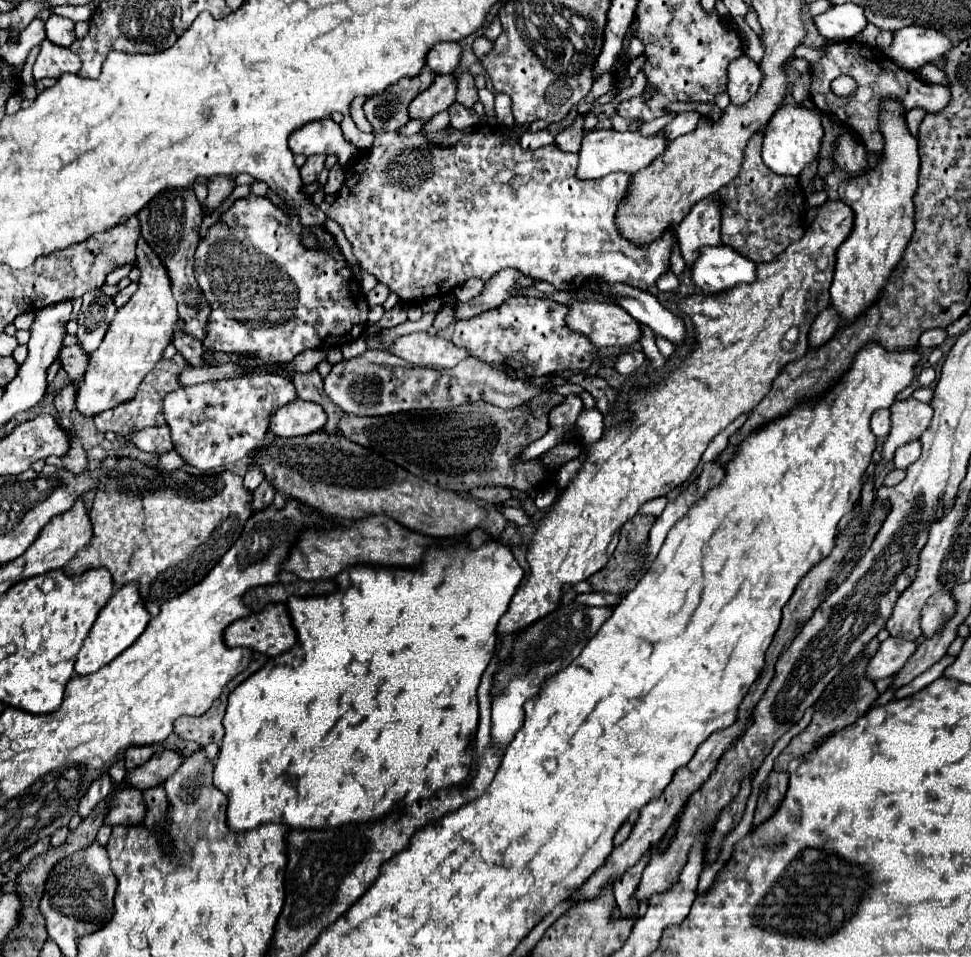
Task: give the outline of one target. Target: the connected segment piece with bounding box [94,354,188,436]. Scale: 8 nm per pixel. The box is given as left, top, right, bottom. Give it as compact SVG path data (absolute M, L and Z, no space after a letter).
M174 354L170 360L160 360L148 374L146 378L142 380L140 388L138 388L138 394L134 400L126 402L126 404L120 404L112 410L106 410L106 412L100 412L94 422L96 422L96 428L100 432L116 432L118 436L126 436L126 434L132 434L132 432L138 432L142 428L148 428L148 426L162 426L166 424L164 416L162 416L162 400L168 392L172 390L178 390L182 388L182 384L178 382L178 374L182 372L182 368L186 368L188 362L180 356L180 354Z

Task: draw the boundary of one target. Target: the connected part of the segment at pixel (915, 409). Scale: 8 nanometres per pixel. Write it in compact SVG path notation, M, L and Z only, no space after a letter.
M912 396L906 400L896 400L890 406L890 412L892 412L892 430L884 442L884 450L882 450L884 460L880 464L886 464L886 460L892 460L894 450L898 446L914 438L920 438L932 420L930 404L920 402Z

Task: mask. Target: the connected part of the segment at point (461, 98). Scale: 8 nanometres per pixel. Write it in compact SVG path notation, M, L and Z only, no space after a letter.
M456 70L454 72L456 80L458 80L458 92L456 92L456 102L464 104L466 108L472 110L474 102L478 100L478 90L474 86L474 78L470 76L468 70Z

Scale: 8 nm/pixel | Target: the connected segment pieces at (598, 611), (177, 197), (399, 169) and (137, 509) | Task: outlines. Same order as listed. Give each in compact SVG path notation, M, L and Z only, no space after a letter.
M566 600L558 610L554 610L550 616L538 620L536 624L528 626L524 632L518 634L512 662L504 664L500 668L500 674L494 678L490 688L492 698L492 740L506 748L518 728L524 722L524 702L538 694L536 688L544 682L548 674L556 674L566 664L570 664L582 648L588 644L588 640L598 632L598 628L604 624L606 618L610 618L612 610L608 606L588 606L578 604L574 600Z
M190 188L162 190L138 214L144 240L156 252L156 256L162 260L162 264L166 266L166 272L170 276L172 294L178 302L178 314L184 320L184 332L194 338L204 336L204 328L208 324L208 314L210 314L210 306L206 304L206 298L192 274L194 272L194 252L198 248L198 230L200 230L202 218L204 218L204 208Z
M480 124L478 130L468 132L452 148L444 148L440 144L430 142L422 132L418 132L414 136L400 136L400 132L382 132L382 130L378 132L378 130L374 130L372 134L374 134L372 146L362 150L360 158L354 160L354 164L348 164L344 168L346 180L344 180L342 188L338 190L338 196L332 202L332 206L328 208L326 216L336 220L342 226L348 242L354 248L354 256L358 258L362 268L366 272L374 274L378 278L378 282L386 284L390 288L390 292L398 294L398 298L402 302L406 302L406 304L410 304L414 300L432 298L432 296L438 296L438 298L446 296L450 290L454 290L456 286L460 286L468 278L480 278L480 280L486 282L496 272L500 272L504 268L516 268L524 276L530 276L534 280L550 282L552 286L556 286L556 290L566 290L566 292L582 288L582 284L588 278L594 278L594 276L606 280L608 284L626 282L630 286L646 290L650 284L656 284L658 276L664 274L670 268L670 252L672 252L672 242L674 242L674 234L672 232L666 232L662 238L652 242L648 248L638 248L632 242L620 238L620 234L616 230L616 224L614 224L616 208L622 202L622 198L626 196L626 190L628 190L628 184L630 184L630 174L616 172L616 174L604 176L602 180L578 180L574 176L576 174L576 164L578 164L576 154L566 154L566 152L558 150L556 144L542 146L538 150L524 150L520 146L520 142L502 140L490 124Z
M118 456L116 468L100 482L94 504L90 508L90 520L94 526L92 540L70 564L64 564L64 572L68 576L82 574L90 568L106 568L112 574L114 584L124 586L130 582L138 584L142 602L150 616L158 616L160 606L180 596L198 584L218 562L220 558L234 546L238 540L246 520L250 518L250 502L252 492L242 486L242 478L232 472L220 474L188 474L186 470L160 472L146 462L130 458L124 462L124 456Z

